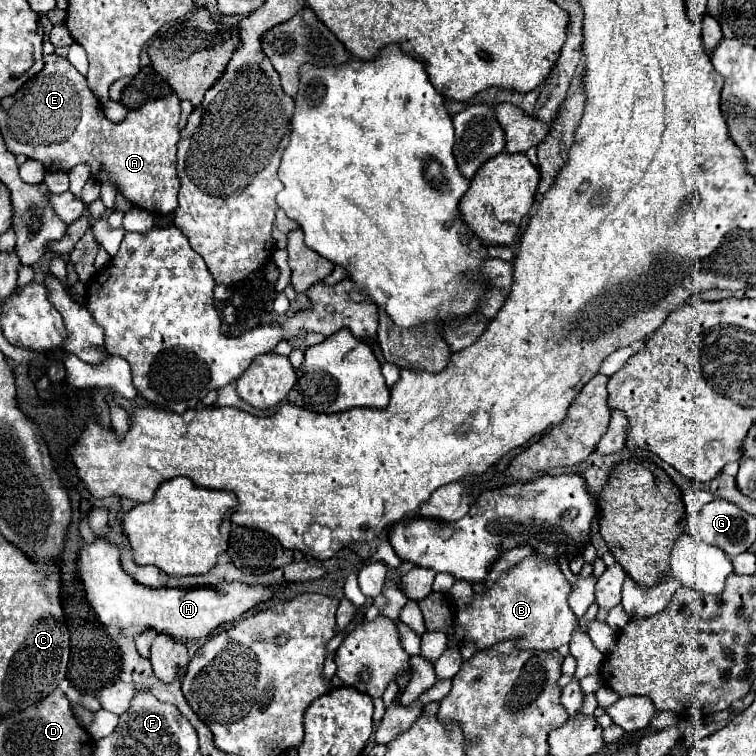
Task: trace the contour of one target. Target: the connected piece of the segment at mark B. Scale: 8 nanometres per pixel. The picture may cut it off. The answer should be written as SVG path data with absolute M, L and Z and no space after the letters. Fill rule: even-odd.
M529 555L503 573L489 591L473 595L469 607L457 611L455 617L465 627L465 641L473 641L477 651L507 639L519 639L519 649L559 649L571 641L577 629L577 617L567 603L569 593L571 585L557 561L543 561Z

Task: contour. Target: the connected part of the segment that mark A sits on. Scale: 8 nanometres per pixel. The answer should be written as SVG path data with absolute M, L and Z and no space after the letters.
M45 55L45 75L61 75L77 87L77 103L81 103L81 115L77 115L77 127L65 143L53 143L53 147L33 147L33 143L21 143L5 131L3 141L13 155L25 155L43 163L47 171L69 171L79 163L91 167L91 175L97 181L113 183L123 195L137 207L151 213L173 213L177 207L179 177L175 171L175 153L179 141L179 97L175 93L149 101L139 109L127 113L123 123L113 123L103 115L101 103L89 91L85 77L59 55Z

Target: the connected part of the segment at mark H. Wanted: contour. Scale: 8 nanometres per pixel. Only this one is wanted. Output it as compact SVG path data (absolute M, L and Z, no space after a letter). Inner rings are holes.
M95 539L79 551L77 575L85 589L85 599L103 625L115 625L123 635L139 635L147 629L165 633L179 641L203 639L217 627L233 623L255 605L269 601L279 585L247 585L241 581L217 583L217 587L159 587L149 589L135 583L121 567L119 551L107 539Z

